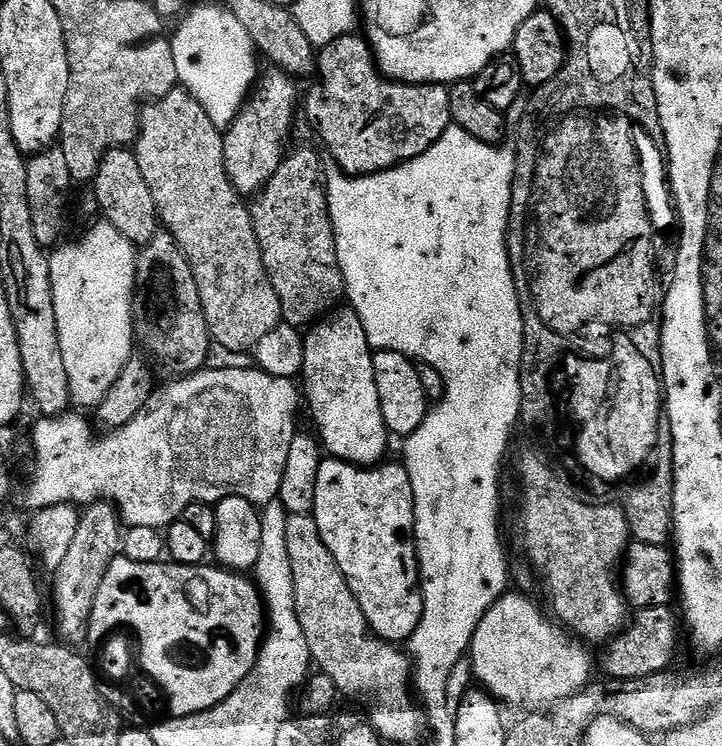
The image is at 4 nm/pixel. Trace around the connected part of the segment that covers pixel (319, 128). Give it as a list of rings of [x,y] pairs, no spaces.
[[[337,34],[327,41],[328,44],[323,49],[319,49],[316,57],[316,70],[314,79],[311,81],[312,89],[306,92],[306,99],[303,101],[302,108],[308,111],[308,120],[312,123],[314,131],[320,135],[320,140],[324,143],[323,151],[333,156],[335,167],[347,176],[373,176],[376,172],[384,172],[387,168],[395,168],[397,164],[405,164],[407,160],[413,160],[421,156],[426,150],[430,150],[430,146],[434,146],[434,142],[438,142],[438,138],[442,138],[442,134],[452,124],[452,115],[450,114],[450,94],[448,88],[442,84],[404,84],[400,80],[389,80],[383,75],[377,65],[375,55],[372,51],[372,45],[368,43],[363,35],[352,36],[356,34]]]

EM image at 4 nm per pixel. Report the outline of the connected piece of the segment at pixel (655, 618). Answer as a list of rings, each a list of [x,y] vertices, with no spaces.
[[[671,607],[642,608],[620,635],[607,641],[604,657],[598,664],[604,667],[603,675],[614,680],[641,680],[659,672],[669,671],[676,660],[676,651],[682,640],[682,624]]]

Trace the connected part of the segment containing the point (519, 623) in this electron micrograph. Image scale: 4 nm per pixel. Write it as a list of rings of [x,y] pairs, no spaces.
[[[511,592],[496,600],[494,606],[490,606],[482,622],[478,622],[478,630],[474,630],[470,661],[472,660],[472,672],[476,675],[475,683],[501,705],[513,704],[516,708],[524,708],[520,710],[550,708],[559,700],[570,698],[587,686],[593,679],[594,660],[588,657],[588,652],[584,649],[587,647],[575,635],[569,634],[559,623],[551,619],[548,621],[536,609],[534,601]]]

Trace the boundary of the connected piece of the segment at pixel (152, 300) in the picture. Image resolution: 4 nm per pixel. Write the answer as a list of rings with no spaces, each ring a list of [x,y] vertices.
[[[167,230],[156,231],[154,238],[150,238],[150,242],[142,245],[136,253],[132,326],[135,339],[144,343],[149,352],[147,355],[161,377],[192,376],[205,367],[213,339],[202,310],[202,298],[198,298],[198,282],[194,282],[194,270],[186,254]]]

